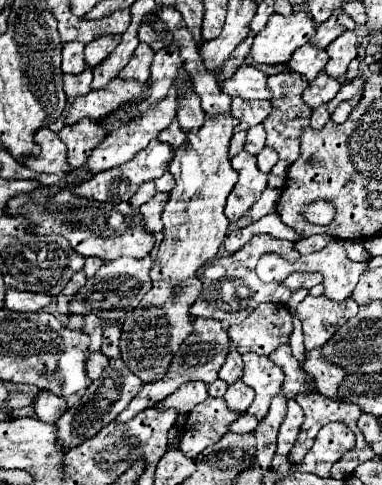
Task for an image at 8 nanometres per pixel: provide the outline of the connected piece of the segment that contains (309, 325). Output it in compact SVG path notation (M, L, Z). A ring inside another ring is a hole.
M307 295L297 309L301 309L301 323L305 333L305 349L323 347L335 331L347 323L347 319L357 315L357 303L349 297L343 303L331 301L325 295L311 297ZM343 311L343 315L341 315Z

